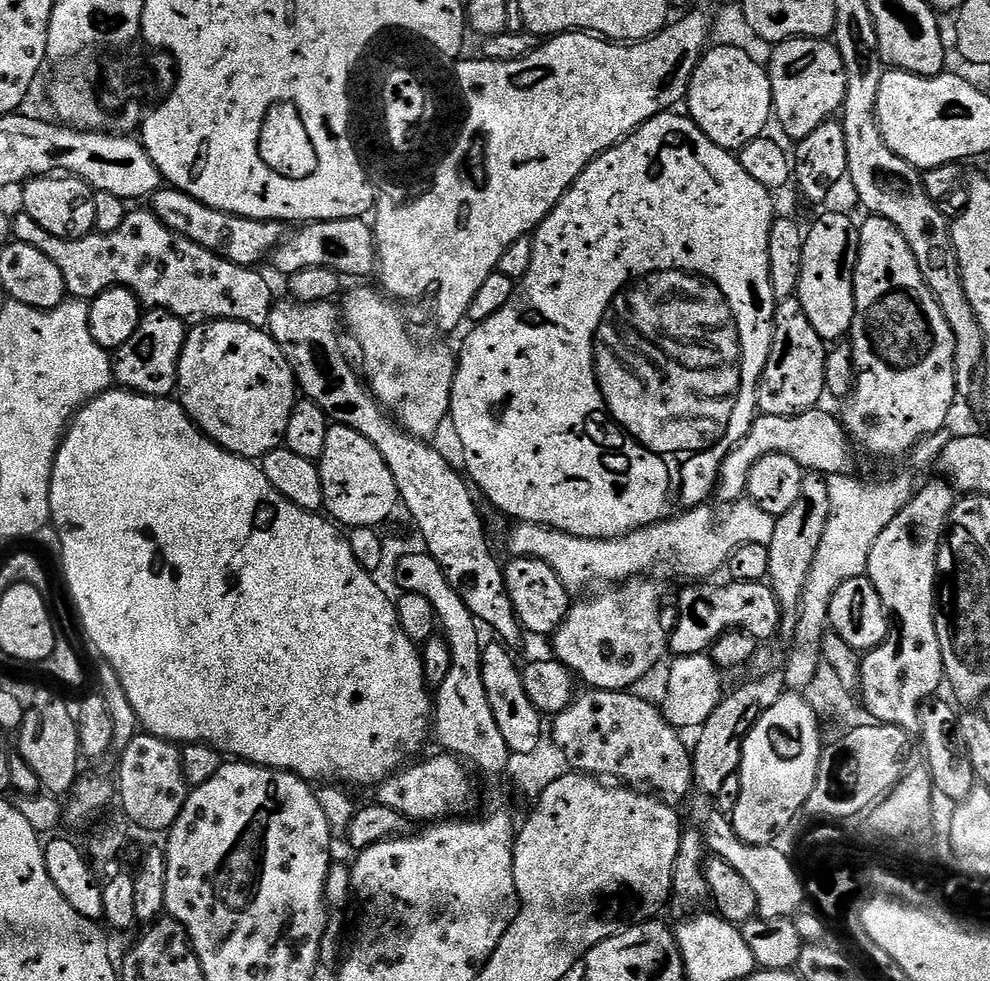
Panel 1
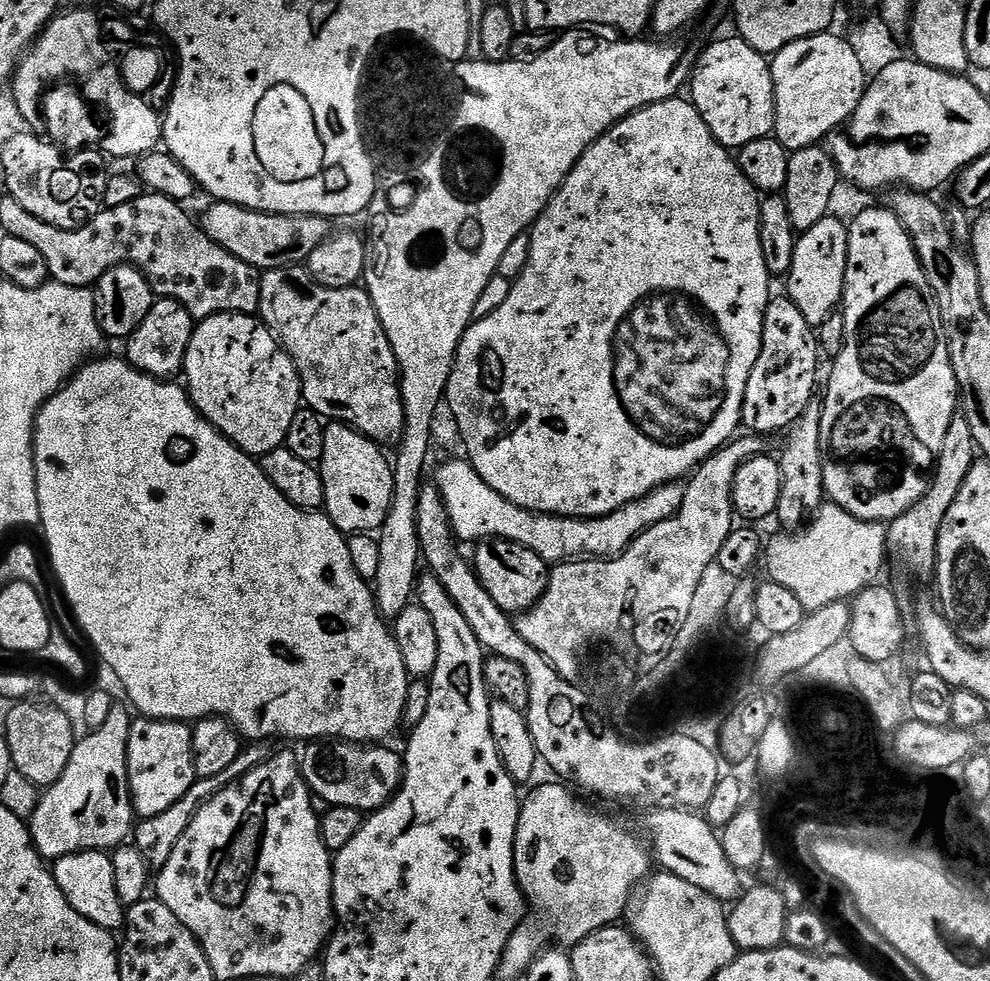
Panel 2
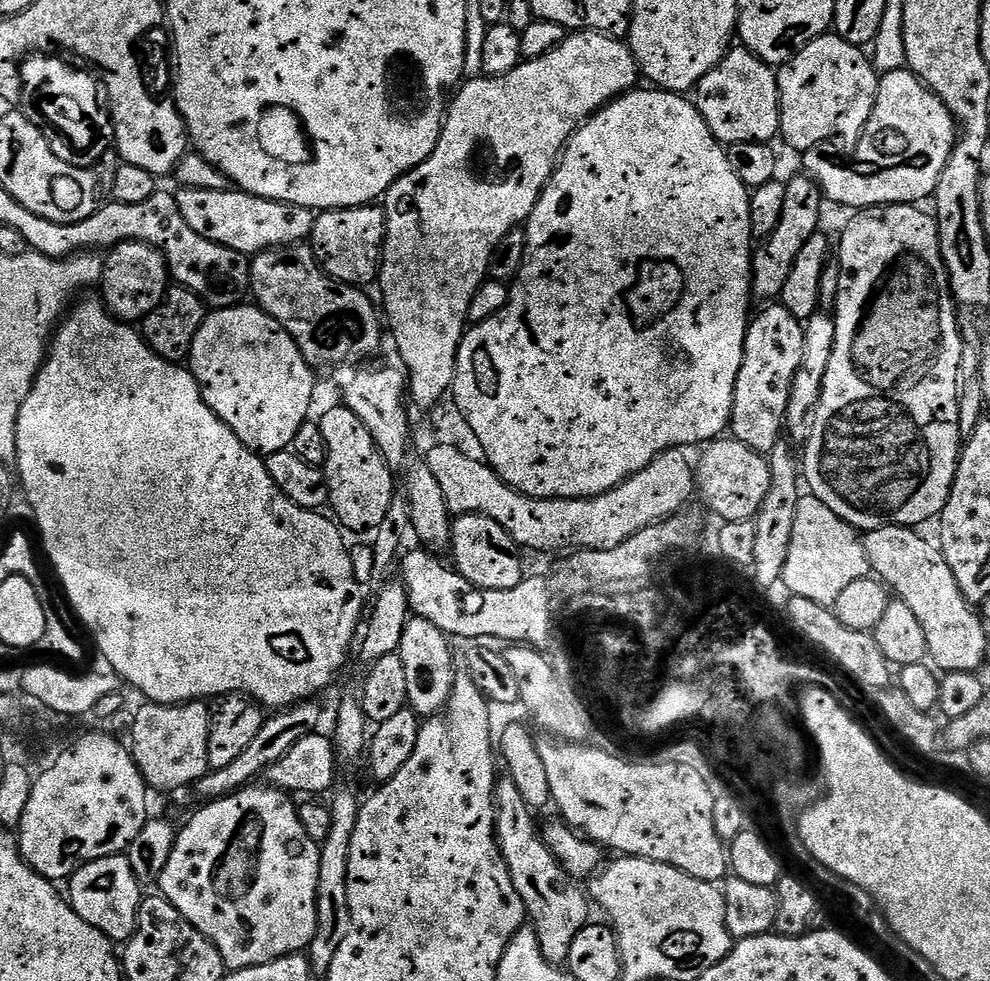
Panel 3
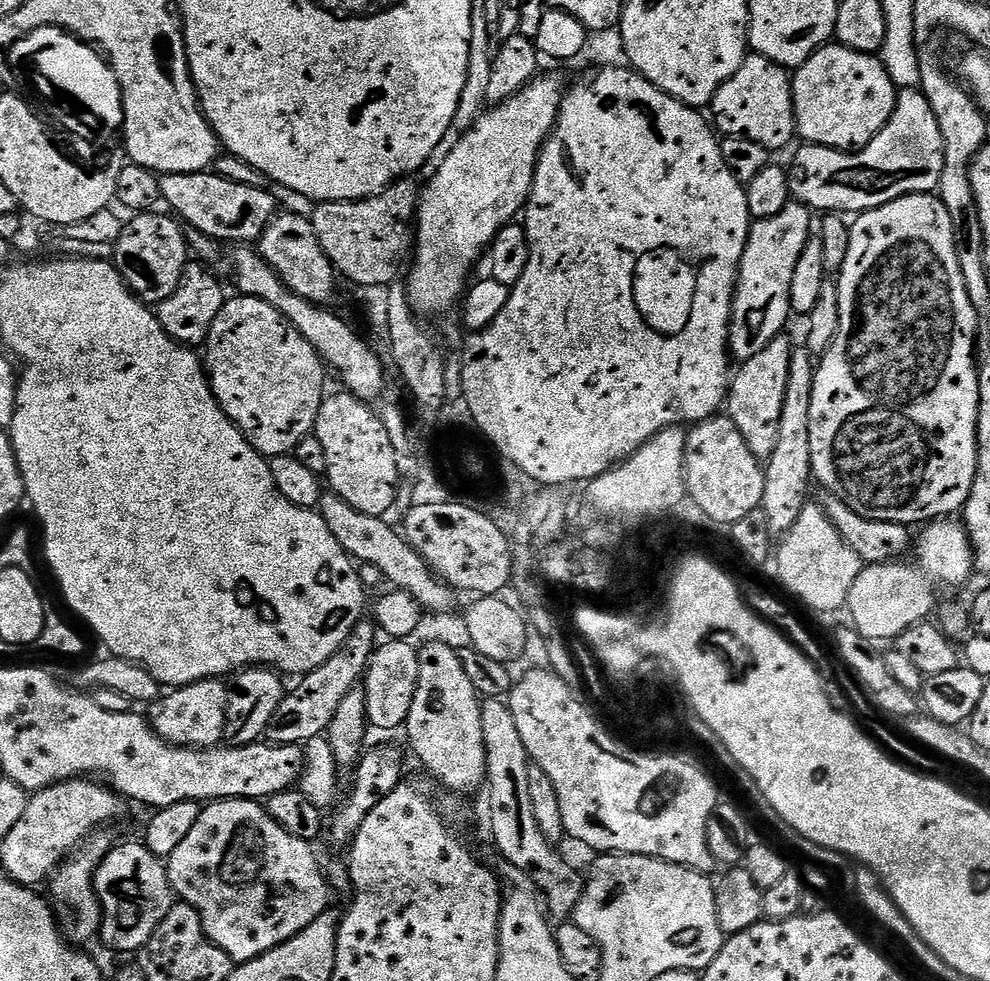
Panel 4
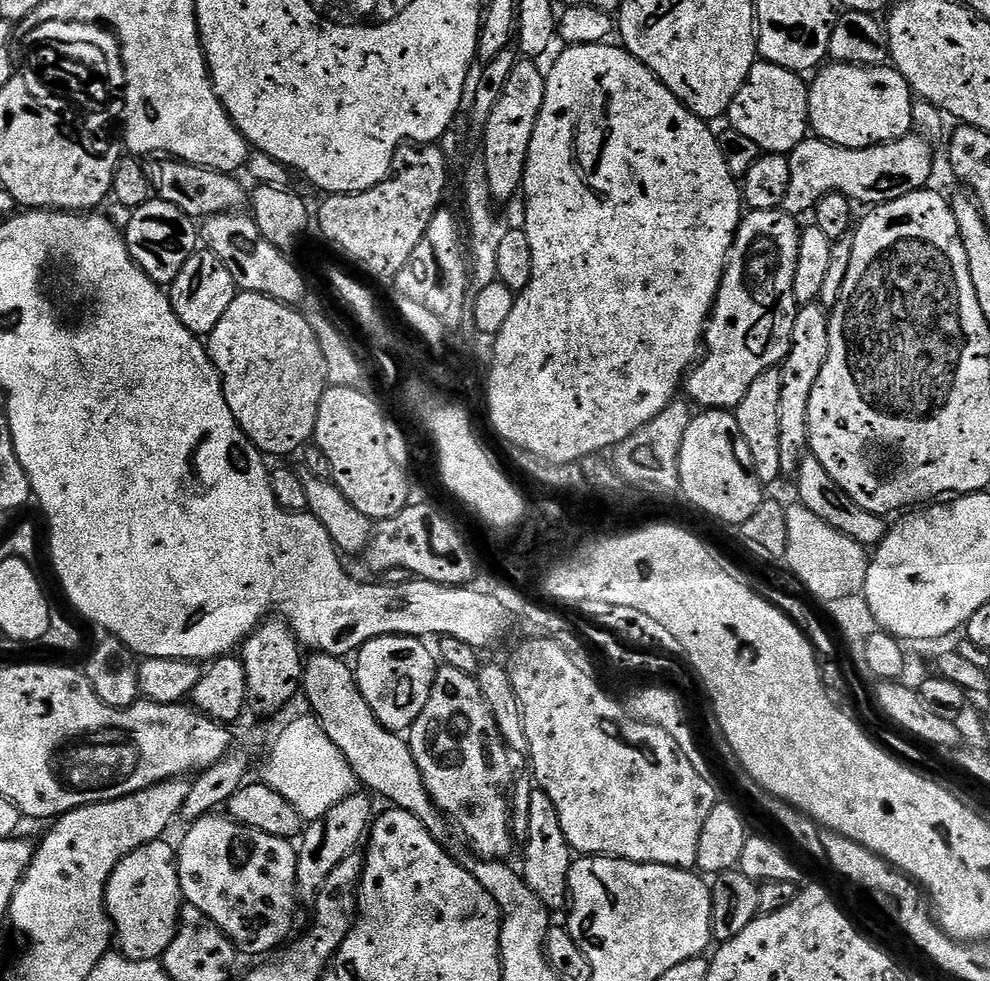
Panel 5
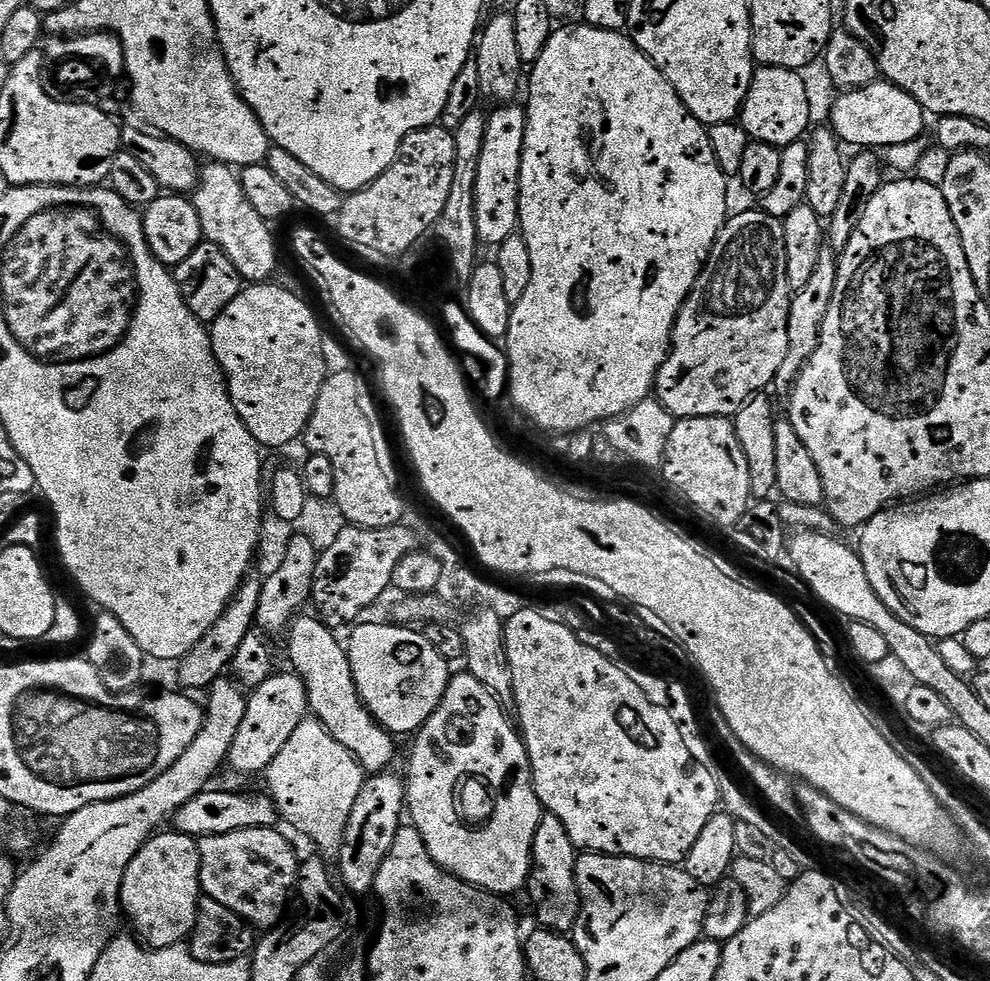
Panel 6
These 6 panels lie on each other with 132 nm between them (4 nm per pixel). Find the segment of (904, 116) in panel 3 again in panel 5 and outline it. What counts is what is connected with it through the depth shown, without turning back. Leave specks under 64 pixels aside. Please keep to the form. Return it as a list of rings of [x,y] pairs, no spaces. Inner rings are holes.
[[[909,134],[872,148],[838,148],[819,138],[805,138],[795,150],[787,153],[790,186],[786,186],[783,211],[789,216],[803,217],[803,212],[811,213],[818,201],[830,192],[867,206],[919,192],[932,176],[932,150],[928,143],[920,134]]]

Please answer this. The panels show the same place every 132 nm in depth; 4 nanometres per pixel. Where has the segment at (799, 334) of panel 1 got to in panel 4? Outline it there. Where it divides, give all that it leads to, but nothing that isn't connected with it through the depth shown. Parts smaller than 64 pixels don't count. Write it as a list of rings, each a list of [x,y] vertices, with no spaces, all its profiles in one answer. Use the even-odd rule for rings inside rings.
[[[781,334],[761,350],[754,358],[743,361],[740,369],[735,369],[730,380],[726,397],[726,415],[738,426],[738,434],[746,438],[746,446],[761,460],[766,462],[778,446],[778,426],[782,422],[782,402],[786,402],[786,378],[790,378],[790,358],[794,345]]]

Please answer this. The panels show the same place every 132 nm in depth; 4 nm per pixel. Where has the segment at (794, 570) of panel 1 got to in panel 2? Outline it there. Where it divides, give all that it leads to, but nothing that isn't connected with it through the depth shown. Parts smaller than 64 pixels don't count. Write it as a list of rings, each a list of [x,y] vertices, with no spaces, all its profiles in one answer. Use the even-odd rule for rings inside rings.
[[[814,398],[806,406],[806,410],[802,410],[802,414],[793,422],[792,427],[787,429],[786,437],[788,441],[784,444],[784,453],[779,453],[780,469],[784,477],[782,478],[782,490],[778,498],[778,508],[776,511],[776,519],[785,527],[788,532],[799,531],[807,525],[807,522],[819,511],[826,502],[826,493],[824,491],[824,446],[820,442],[822,434],[822,414],[824,413],[823,403],[819,399]]]

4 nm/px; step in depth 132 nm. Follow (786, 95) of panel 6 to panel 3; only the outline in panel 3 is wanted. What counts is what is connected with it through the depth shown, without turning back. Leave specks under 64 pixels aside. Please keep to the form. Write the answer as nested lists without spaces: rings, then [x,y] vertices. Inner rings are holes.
[[[729,47],[722,62],[718,62],[718,66],[714,66],[714,70],[710,70],[710,74],[706,74],[706,78],[702,78],[696,85],[694,103],[702,114],[706,126],[710,126],[717,140],[725,146],[738,142],[767,144],[780,136],[780,91],[776,81],[776,72],[773,65],[761,60],[749,48]]]

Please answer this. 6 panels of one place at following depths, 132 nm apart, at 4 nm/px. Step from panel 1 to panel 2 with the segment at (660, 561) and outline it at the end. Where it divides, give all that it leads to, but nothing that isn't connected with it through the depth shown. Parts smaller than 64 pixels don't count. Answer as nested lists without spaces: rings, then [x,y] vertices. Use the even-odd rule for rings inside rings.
[[[466,458],[446,461],[437,470],[434,483],[436,489],[440,491],[442,498],[446,502],[446,510],[452,523],[452,531],[455,532],[457,540],[461,542],[467,542],[467,540],[472,540],[471,542],[479,542],[481,540],[509,540],[510,542],[518,542],[522,546],[526,546],[526,550],[534,550],[534,554],[541,556],[550,566],[563,564],[577,558],[619,556],[620,553],[625,552],[637,536],[644,533],[650,526],[675,516],[676,511],[680,508],[682,499],[681,489],[675,483],[671,483],[664,485],[663,488],[656,489],[655,492],[645,496],[644,499],[633,500],[632,503],[619,508],[617,512],[611,512],[605,516],[585,518],[582,516],[555,516],[545,512],[531,512],[522,506],[514,506],[514,502],[502,498],[502,494],[498,494],[498,490],[491,488],[482,478],[482,474],[478,474],[478,470],[474,470],[474,466]]]

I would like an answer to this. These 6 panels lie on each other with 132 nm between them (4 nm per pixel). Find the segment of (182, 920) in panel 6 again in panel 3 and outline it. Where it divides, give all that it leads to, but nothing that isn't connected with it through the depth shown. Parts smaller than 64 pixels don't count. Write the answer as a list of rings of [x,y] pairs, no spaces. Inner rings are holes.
[[[127,855],[107,856],[85,862],[67,881],[66,887],[66,896],[72,909],[114,942],[126,942],[136,933],[142,885],[138,878],[134,878],[134,870],[130,870]]]

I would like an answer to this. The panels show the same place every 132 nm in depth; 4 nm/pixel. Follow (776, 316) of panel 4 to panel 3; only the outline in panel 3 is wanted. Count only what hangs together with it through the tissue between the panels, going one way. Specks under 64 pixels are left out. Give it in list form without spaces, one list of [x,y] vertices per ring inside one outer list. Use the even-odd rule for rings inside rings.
[[[799,174],[786,183],[786,203],[782,206],[782,222],[774,230],[774,234],[763,241],[764,252],[757,251],[752,257],[752,290],[764,302],[779,297],[786,286],[786,278],[790,278],[790,270],[794,270],[794,258],[802,246],[821,227],[820,211],[826,205],[826,197],[820,190],[820,185],[807,174]]]

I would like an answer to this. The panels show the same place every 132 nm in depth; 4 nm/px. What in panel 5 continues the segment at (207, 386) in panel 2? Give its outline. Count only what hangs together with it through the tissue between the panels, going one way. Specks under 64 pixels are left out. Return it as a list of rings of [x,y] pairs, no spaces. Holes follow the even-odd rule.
[[[240,292],[234,298],[234,302],[230,302],[230,310],[226,310],[226,314],[222,314],[218,326],[214,326],[211,336],[207,337],[206,347],[208,355],[212,357],[213,366],[220,373],[222,395],[226,398],[228,410],[234,414],[238,426],[254,447],[259,448],[261,453],[267,454],[269,457],[271,457],[270,455],[288,456],[291,452],[297,451],[296,453],[299,453],[313,439],[316,431],[316,419],[318,418],[318,406],[327,381],[326,360],[322,356],[318,340],[316,340],[313,330],[307,324],[306,318],[301,316],[301,313],[295,307],[279,304],[274,298],[264,296],[260,292]]]

